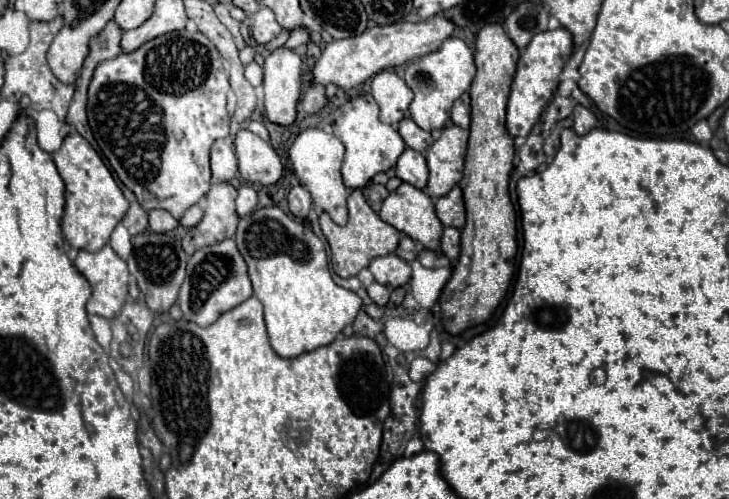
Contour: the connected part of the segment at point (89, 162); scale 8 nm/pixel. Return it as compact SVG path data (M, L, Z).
M69 133L63 139L61 149L53 153L53 161L65 183L65 213L61 227L67 243L77 249L101 249L103 245L107 245L119 219L123 219L123 215L127 213L129 203L123 191L115 183L111 171L97 155L97 151L79 133Z

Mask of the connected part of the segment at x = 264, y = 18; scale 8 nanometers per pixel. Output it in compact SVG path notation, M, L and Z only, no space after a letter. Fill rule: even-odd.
M261 7L253 17L251 17L251 37L259 43L265 45L271 39L275 39L281 33L281 25L275 21L275 15L269 7Z

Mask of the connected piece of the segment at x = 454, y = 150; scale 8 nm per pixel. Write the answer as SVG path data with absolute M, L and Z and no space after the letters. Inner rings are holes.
M449 125L441 131L441 137L427 151L429 183L425 191L431 197L443 197L463 177L463 163L467 151L469 131L457 125Z

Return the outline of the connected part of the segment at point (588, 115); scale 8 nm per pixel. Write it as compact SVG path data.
M577 105L577 107L575 107L575 111L573 111L573 121L575 121L573 129L575 129L577 135L585 135L585 133L591 131L591 129L595 127L595 123L597 123L593 111L589 111L589 109L583 107L583 105Z

